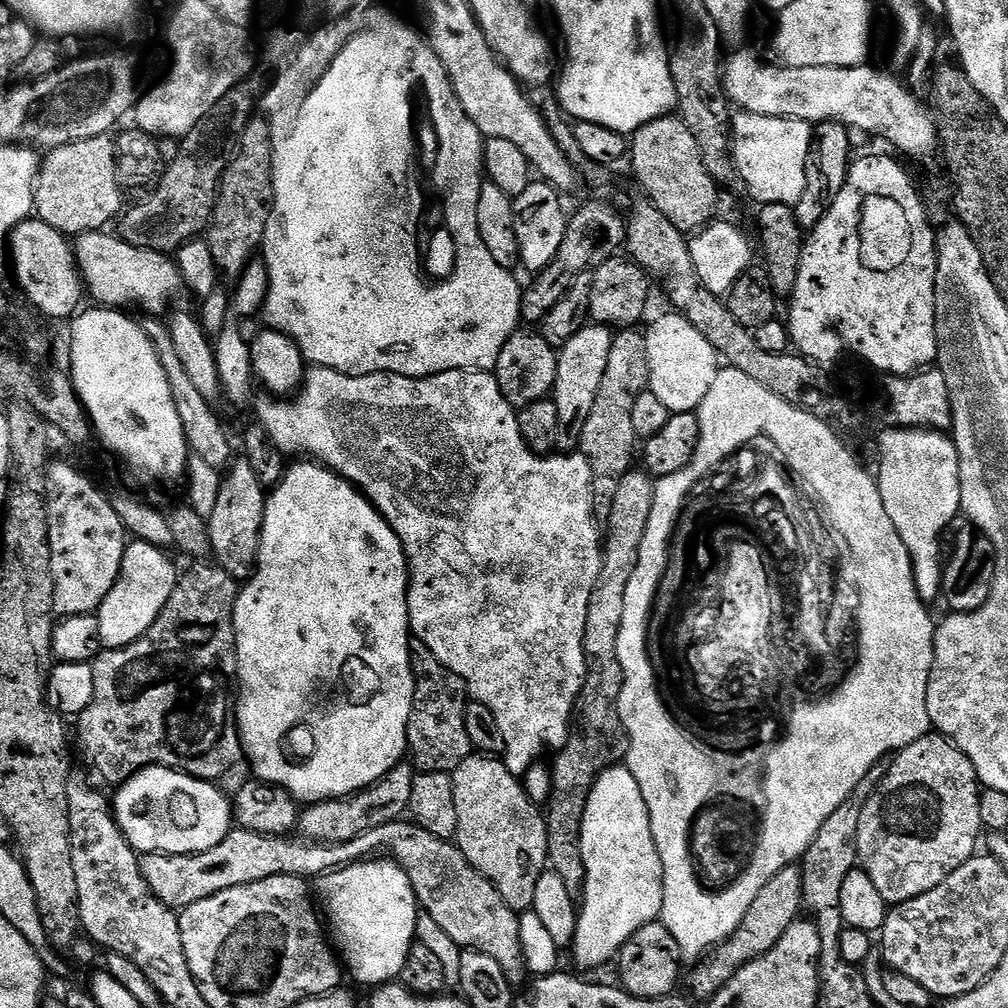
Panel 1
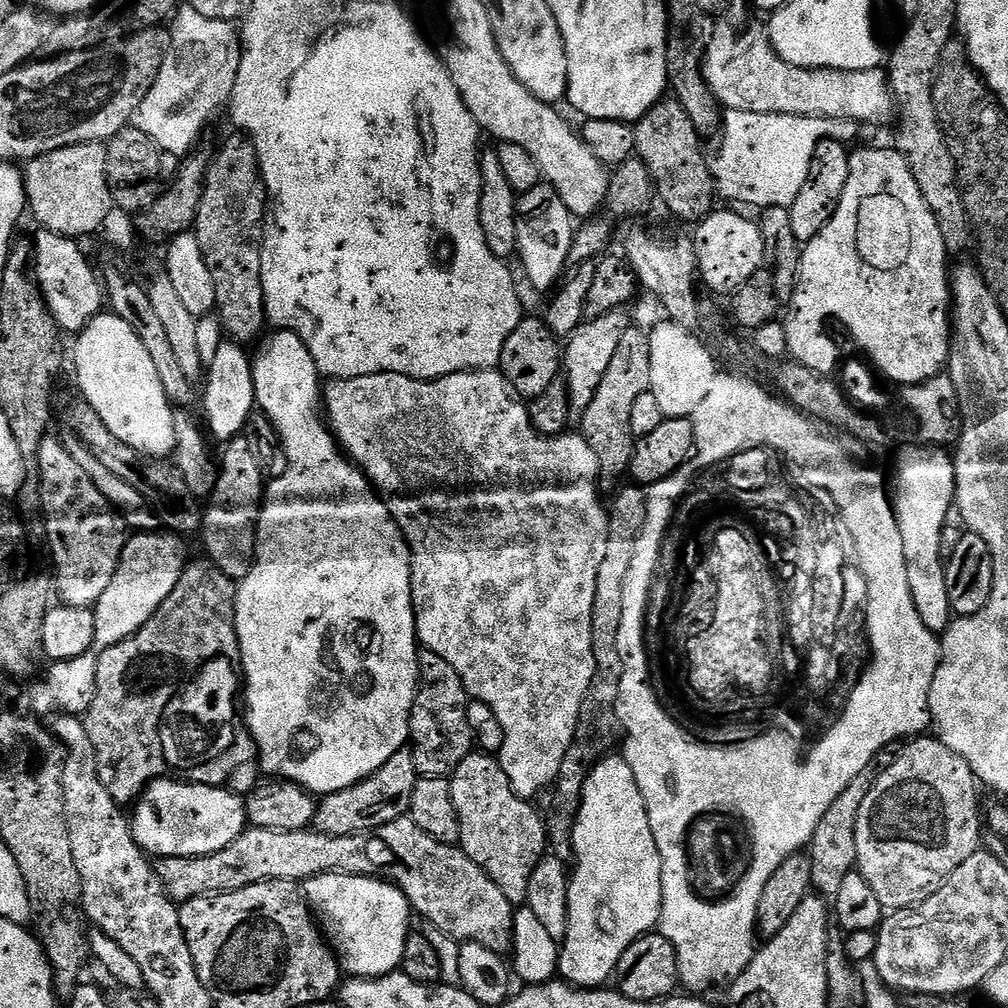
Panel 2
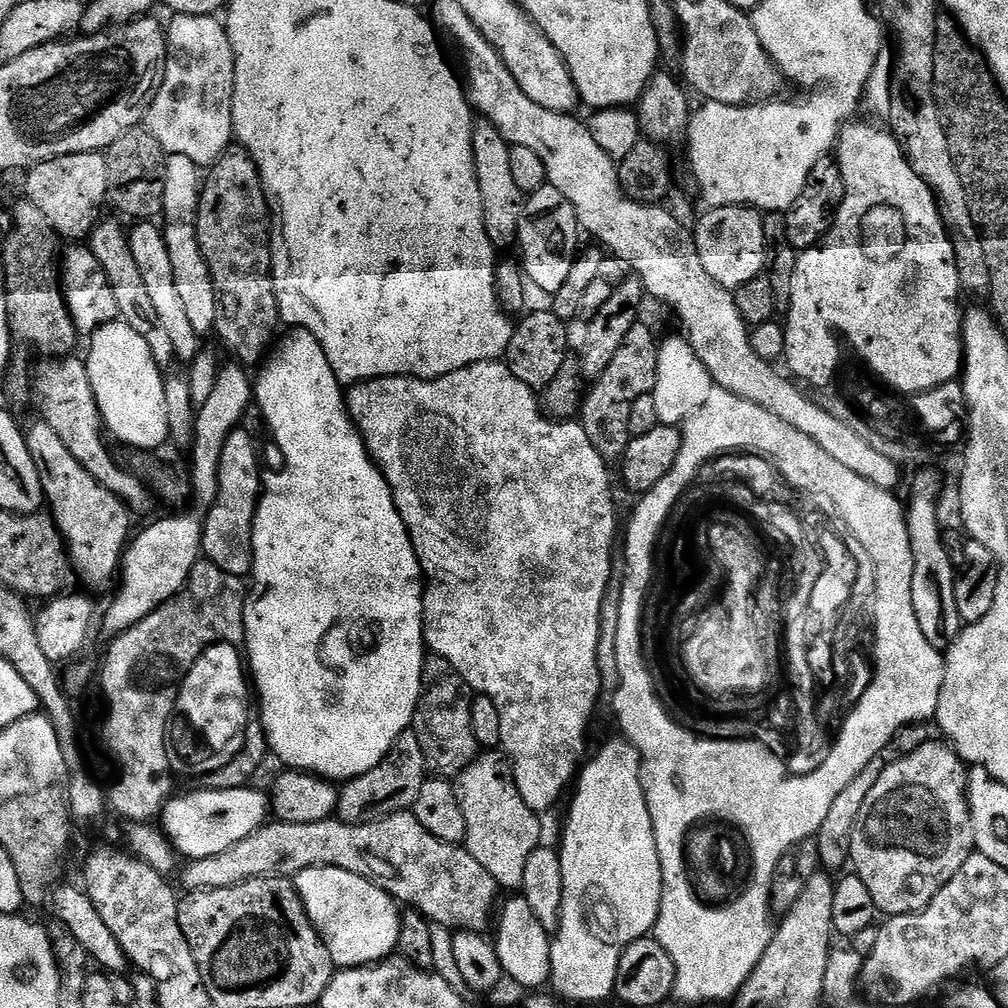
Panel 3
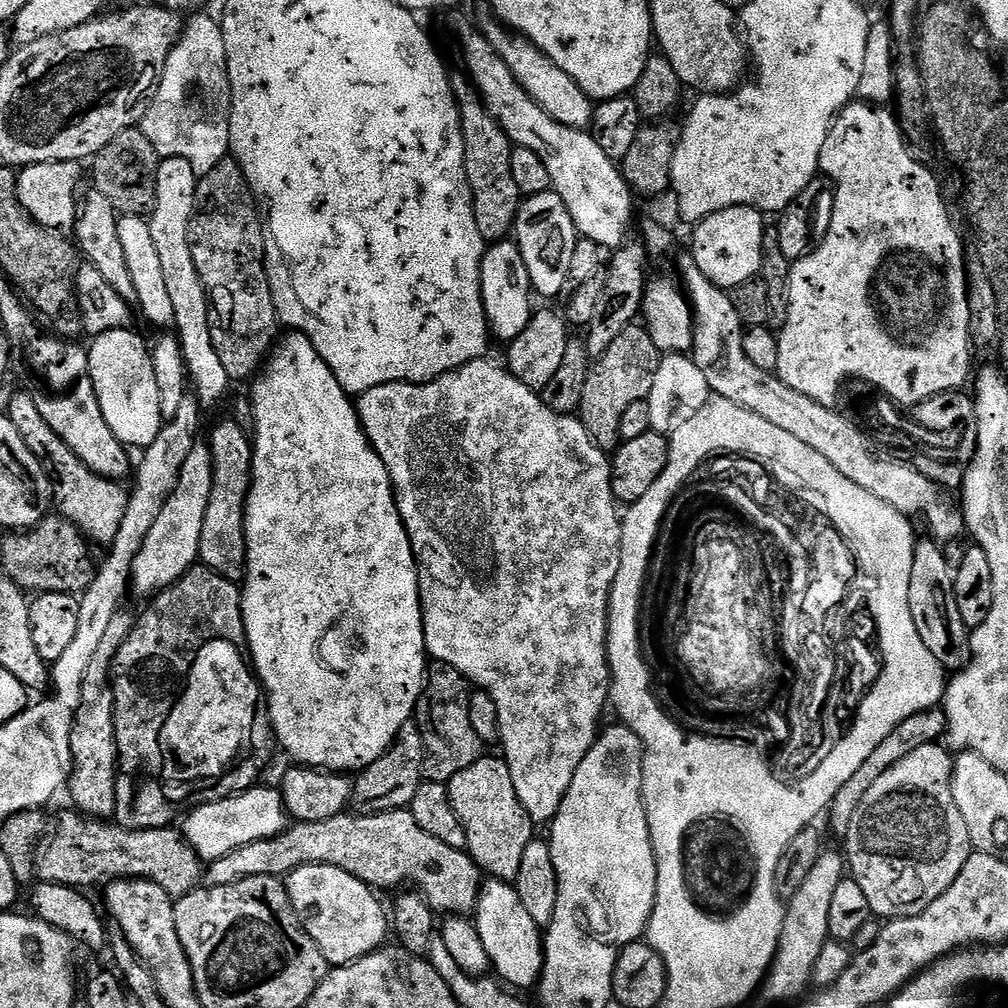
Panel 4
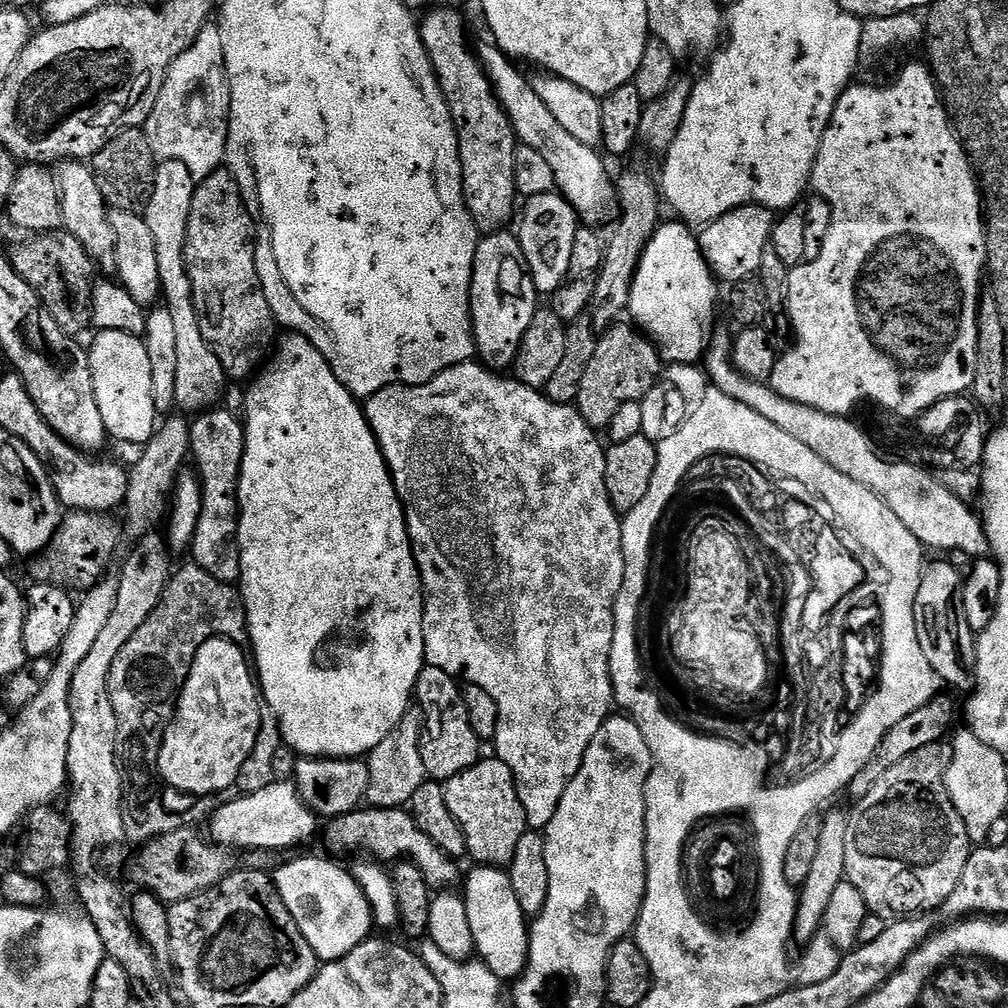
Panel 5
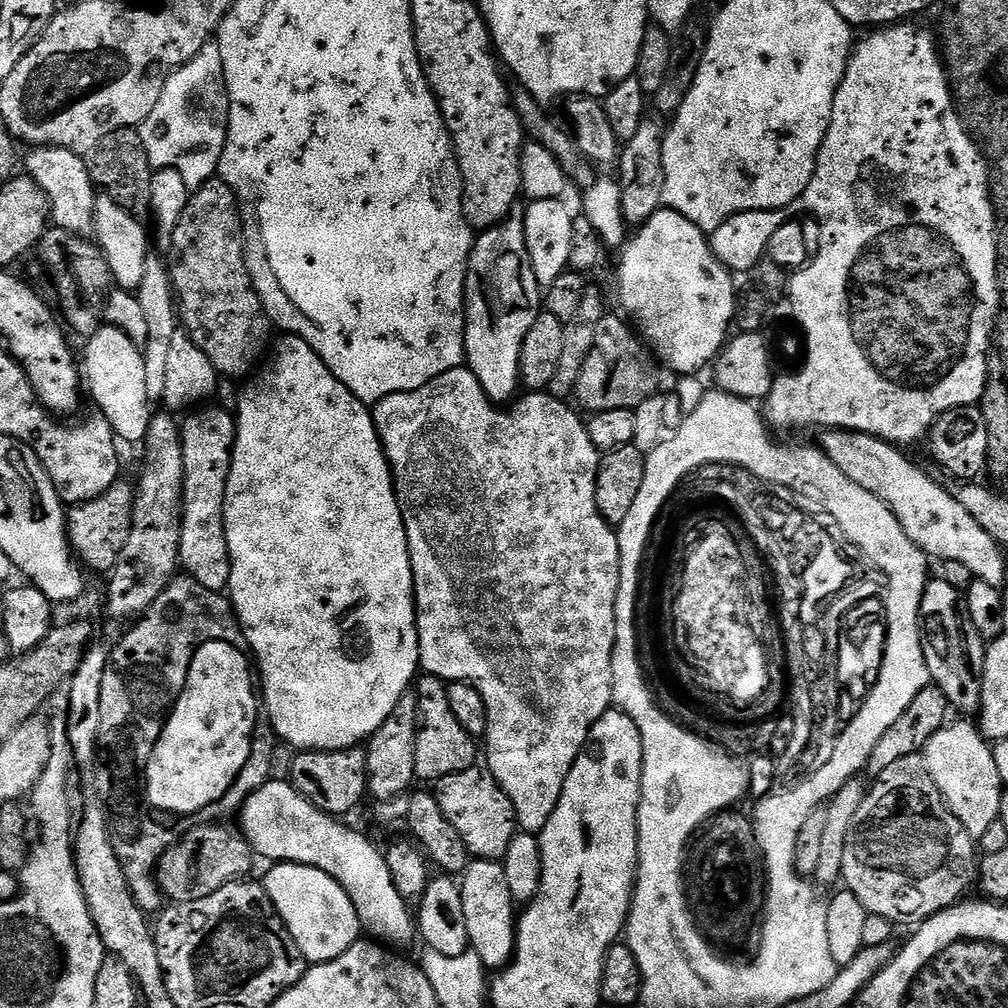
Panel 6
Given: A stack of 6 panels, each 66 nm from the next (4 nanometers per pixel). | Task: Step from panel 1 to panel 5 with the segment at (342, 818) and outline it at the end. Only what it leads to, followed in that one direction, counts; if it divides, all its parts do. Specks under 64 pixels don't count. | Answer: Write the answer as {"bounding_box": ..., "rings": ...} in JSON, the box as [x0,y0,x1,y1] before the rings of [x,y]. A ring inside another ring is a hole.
{"bounding_box":[364,711,426,808],"rings":[[[415,711],[405,712],[396,728],[378,742],[373,752],[368,753],[368,789],[364,799],[373,808],[404,808],[414,798],[414,790],[426,783],[422,754],[420,753],[420,730],[422,721]]]}

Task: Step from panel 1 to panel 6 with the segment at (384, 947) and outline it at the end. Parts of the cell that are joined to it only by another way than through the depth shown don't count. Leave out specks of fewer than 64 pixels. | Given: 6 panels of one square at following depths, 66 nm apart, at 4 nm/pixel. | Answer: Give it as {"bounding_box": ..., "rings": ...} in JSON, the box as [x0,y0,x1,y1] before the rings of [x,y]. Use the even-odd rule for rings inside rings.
{"bounding_box":[262,862,362,965],"rings":[[[276,862],[271,865],[272,868],[262,877],[262,883],[270,902],[278,910],[282,922],[290,930],[294,942],[298,942],[298,950],[302,950],[305,961],[309,965],[325,964],[350,950],[356,941],[361,939],[362,929],[360,919],[354,910],[354,902],[346,894],[346,890],[330,874],[326,874],[317,868],[311,868],[309,864],[293,864],[291,862]]]}

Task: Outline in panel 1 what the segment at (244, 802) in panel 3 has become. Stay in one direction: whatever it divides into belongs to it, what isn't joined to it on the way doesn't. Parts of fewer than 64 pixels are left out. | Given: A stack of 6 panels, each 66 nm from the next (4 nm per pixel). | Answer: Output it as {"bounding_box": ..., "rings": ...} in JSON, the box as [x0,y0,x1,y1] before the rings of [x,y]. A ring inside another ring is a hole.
{"bounding_box":[114,764,234,854],"rings":[[[154,764],[135,772],[128,781],[115,789],[114,815],[124,837],[138,854],[145,852],[165,852],[166,854],[190,854],[205,852],[210,846],[218,846],[222,838],[234,827],[234,808],[229,797],[220,791],[215,783],[207,784],[206,779],[190,776],[174,768],[164,768]]]}

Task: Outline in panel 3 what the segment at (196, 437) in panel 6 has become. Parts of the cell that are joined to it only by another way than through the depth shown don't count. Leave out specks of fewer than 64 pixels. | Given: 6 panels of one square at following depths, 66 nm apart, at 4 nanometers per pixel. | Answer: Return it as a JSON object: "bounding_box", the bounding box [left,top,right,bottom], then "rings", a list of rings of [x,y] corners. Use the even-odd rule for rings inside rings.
{"bounding_box":[201,430,262,578],"rings":[[[241,430],[231,432],[226,438],[218,462],[217,490],[208,508],[212,509],[202,520],[201,546],[207,563],[237,578],[247,577],[252,571],[252,522],[262,495],[262,471],[256,457],[256,444],[253,436]]]}

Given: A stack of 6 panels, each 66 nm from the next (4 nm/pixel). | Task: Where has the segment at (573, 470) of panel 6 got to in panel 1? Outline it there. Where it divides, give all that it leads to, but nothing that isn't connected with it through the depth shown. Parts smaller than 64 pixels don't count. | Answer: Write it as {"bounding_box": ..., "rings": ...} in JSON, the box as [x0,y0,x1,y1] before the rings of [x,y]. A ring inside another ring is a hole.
{"bounding_box":[254,367,604,778],"rings":[[[309,367],[304,374],[304,383],[295,393],[293,404],[284,404],[283,399],[271,394],[257,395],[254,400],[255,419],[266,428],[274,446],[285,457],[311,458],[337,472],[342,478],[355,484],[365,498],[384,516],[386,523],[398,534],[408,559],[408,627],[419,643],[425,644],[454,674],[464,680],[472,700],[482,702],[494,710],[494,718],[502,730],[504,765],[518,778],[523,778],[532,765],[541,759],[547,748],[559,750],[566,746],[568,732],[572,729],[572,712],[576,699],[588,673],[584,653],[586,634],[586,610],[590,610],[590,594],[594,594],[594,582],[604,561],[602,524],[594,510],[592,497],[592,467],[579,451],[567,454],[541,454],[532,452],[522,438],[520,417],[517,409],[502,394],[495,375],[491,371],[474,372],[463,368],[433,376],[410,378],[389,372],[347,376],[338,370]]]}

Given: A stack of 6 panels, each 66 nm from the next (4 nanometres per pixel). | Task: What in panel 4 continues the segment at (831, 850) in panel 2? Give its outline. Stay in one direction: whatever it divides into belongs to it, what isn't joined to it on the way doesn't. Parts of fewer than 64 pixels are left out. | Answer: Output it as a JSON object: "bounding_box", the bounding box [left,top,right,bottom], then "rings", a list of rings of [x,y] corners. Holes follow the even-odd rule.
{"bounding_box":[826,706,948,838],"rings":[[[940,706],[914,714],[910,718],[906,718],[906,722],[894,726],[894,730],[890,730],[890,735],[879,744],[878,750],[871,752],[870,758],[866,758],[866,762],[862,762],[862,766],[858,766],[858,770],[854,770],[853,776],[842,785],[842,790],[838,790],[838,794],[834,794],[832,807],[826,812],[826,820],[831,831],[833,828],[838,834],[837,837],[840,838],[847,836],[850,822],[854,822],[854,810],[858,810],[862,798],[866,798],[870,786],[874,786],[874,782],[878,782],[878,778],[882,778],[882,774],[886,774],[886,770],[890,770],[890,766],[902,762],[902,758],[906,758],[906,754],[918,750],[918,746],[943,741],[947,731],[948,719],[943,707]]]}

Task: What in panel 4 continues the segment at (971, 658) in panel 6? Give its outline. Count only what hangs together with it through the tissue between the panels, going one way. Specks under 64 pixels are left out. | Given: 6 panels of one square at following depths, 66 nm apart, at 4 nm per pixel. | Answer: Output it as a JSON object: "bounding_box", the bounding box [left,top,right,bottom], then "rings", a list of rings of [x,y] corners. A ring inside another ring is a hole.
{"bounding_box":[910,539,994,674],"rings":[[[927,539],[916,542],[914,570],[910,570],[910,614],[914,614],[914,626],[918,626],[922,642],[926,642],[926,650],[949,673],[955,674],[970,659],[970,630],[990,618],[994,606],[994,574],[990,574],[990,558],[986,558],[979,546],[972,546],[961,558],[956,581],[952,581],[952,568],[940,549],[943,547],[935,539]]]}

